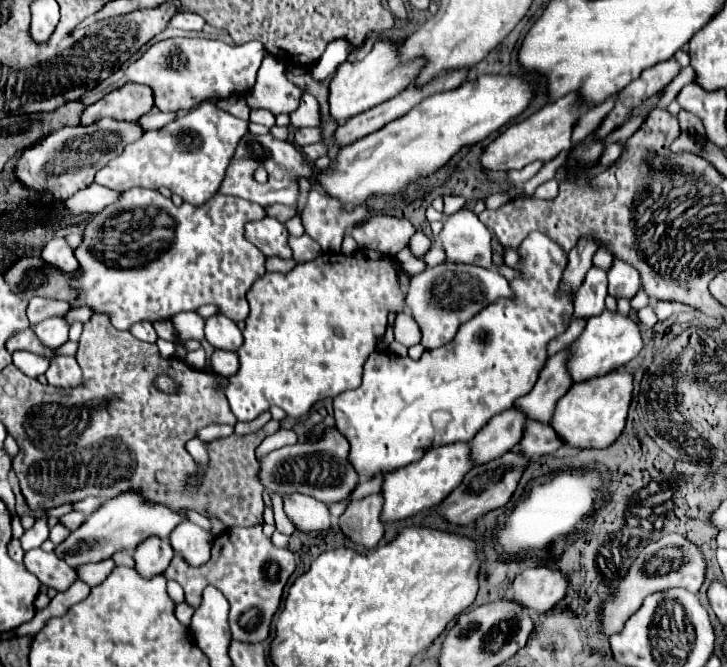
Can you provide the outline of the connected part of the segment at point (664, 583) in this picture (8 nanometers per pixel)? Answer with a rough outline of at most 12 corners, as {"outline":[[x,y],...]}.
{"outline":[[679,533],[649,543],[601,609],[605,635],[651,593],[697,593],[707,561]]}

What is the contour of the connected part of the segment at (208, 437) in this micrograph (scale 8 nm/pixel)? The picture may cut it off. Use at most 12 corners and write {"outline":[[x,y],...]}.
{"outline":[[211,423],[201,429],[197,438],[213,441],[233,433],[231,425]]}

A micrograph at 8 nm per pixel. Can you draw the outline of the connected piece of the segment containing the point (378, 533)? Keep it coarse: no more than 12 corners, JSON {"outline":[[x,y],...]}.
{"outline":[[383,495],[351,501],[339,517],[355,543],[375,547],[385,533]]}

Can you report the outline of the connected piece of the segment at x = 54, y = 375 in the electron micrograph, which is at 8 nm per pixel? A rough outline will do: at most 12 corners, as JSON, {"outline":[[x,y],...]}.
{"outline":[[75,357],[51,359],[45,375],[57,387],[81,383]]}

